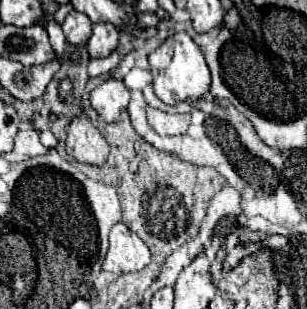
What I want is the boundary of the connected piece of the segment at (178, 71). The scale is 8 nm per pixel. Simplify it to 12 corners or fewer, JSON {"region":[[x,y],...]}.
{"region":[[188,33],[148,57],[166,105],[204,99],[210,69]]}

